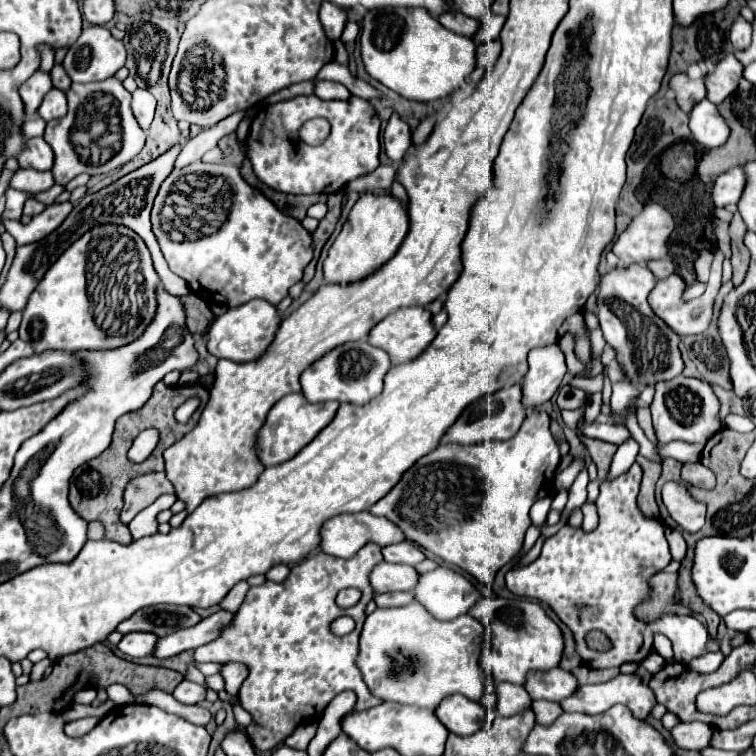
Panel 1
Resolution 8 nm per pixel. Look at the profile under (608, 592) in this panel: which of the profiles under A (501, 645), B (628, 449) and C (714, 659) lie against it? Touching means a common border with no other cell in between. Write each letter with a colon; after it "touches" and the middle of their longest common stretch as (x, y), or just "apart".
A: touches (528, 598)
B: touches (623, 473)
C: touches (697, 657)

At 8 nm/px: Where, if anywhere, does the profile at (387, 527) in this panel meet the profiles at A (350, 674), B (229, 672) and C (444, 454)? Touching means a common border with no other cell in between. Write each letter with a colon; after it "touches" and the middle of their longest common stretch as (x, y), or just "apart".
A: touches (354, 554)
B: apart
C: touches (389, 520)

